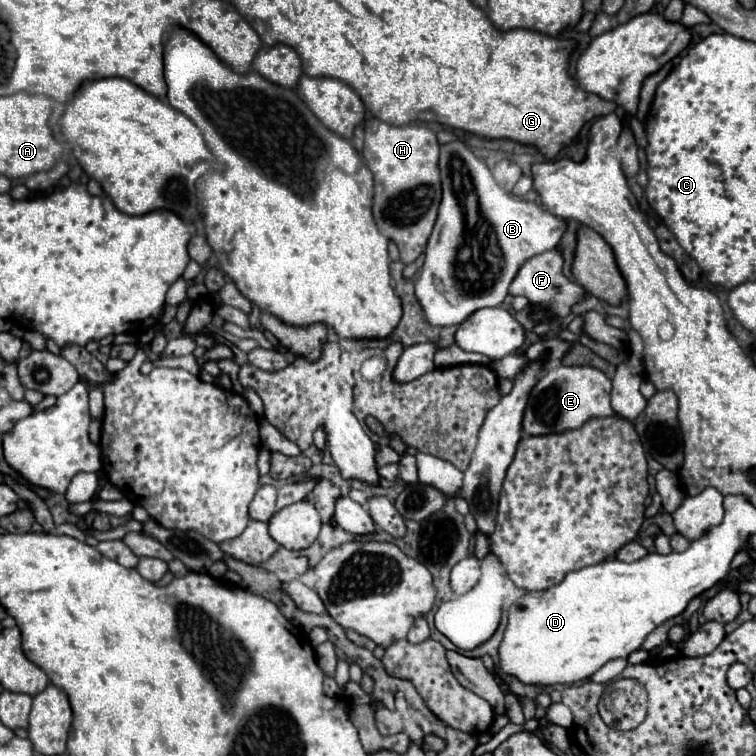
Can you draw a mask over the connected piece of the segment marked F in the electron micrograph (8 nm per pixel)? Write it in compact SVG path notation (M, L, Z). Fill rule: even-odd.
M544 252L540 256L534 256L532 260L528 260L528 264L524 264L524 268L520 268L516 280L510 284L510 294L528 298L528 302L532 306L548 310L556 318L566 318L570 308L576 302L580 302L580 298L582 298L580 294L586 294L586 292L580 284L574 284L570 278L566 278L562 274L562 260L556 254Z

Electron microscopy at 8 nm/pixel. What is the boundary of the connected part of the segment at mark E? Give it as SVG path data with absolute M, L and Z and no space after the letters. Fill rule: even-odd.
M558 366L542 372L544 376L536 382L530 392L524 418L522 432L530 436L540 436L548 432L564 432L572 428L580 428L584 420L592 416L614 416L610 406L610 380L592 366Z

